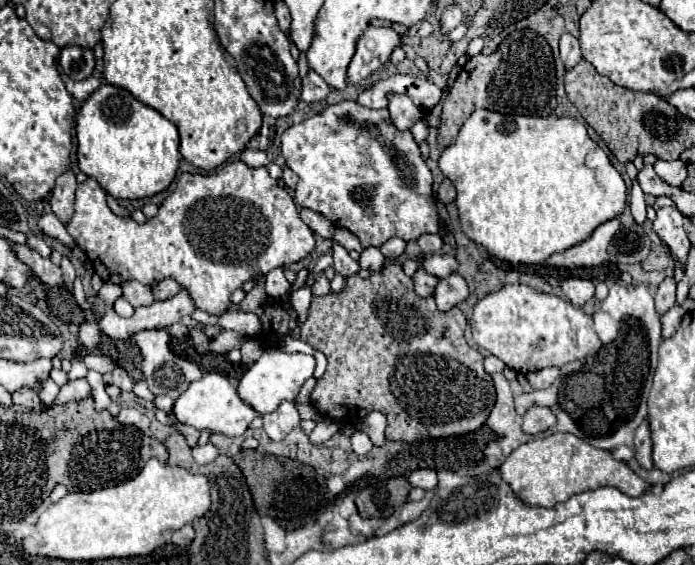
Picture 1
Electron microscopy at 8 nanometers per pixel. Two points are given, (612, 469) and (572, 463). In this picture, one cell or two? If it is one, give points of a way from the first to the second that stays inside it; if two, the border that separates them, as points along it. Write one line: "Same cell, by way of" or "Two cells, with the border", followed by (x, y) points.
Same cell, by way of (592, 464)

